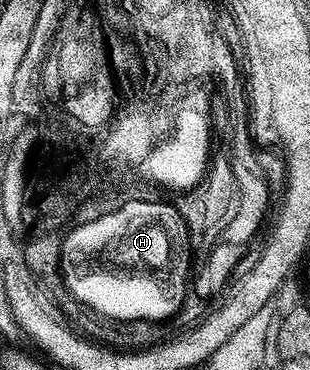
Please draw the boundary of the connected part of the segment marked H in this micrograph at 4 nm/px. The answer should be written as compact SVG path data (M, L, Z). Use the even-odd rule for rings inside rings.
M135 200L132 203L126 203L119 210L111 209L109 212L103 212L99 219L92 223L75 225L74 231L70 235L62 238L62 280L66 284L67 290L78 299L83 307L89 308L95 314L103 319L114 318L117 322L131 322L132 320L148 319L149 322L167 320L182 306L182 301L188 296L188 283L192 278L192 267L190 268L190 258L192 251L190 246L189 230L186 227L184 219L174 204L166 202L141 202Z

